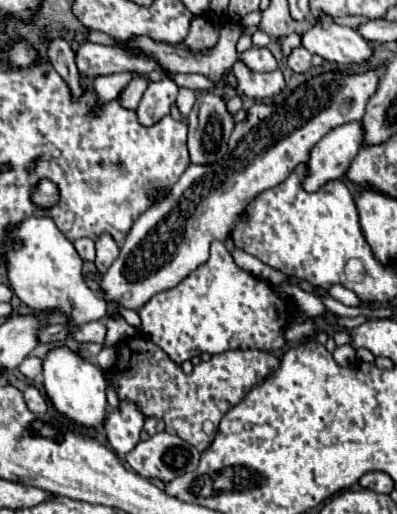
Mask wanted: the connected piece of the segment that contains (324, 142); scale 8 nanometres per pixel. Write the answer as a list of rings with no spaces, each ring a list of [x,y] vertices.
[[[359,121],[345,123],[329,131],[311,151],[307,161],[309,175],[303,181],[307,191],[317,191],[331,179],[341,179],[363,145],[363,129]]]

